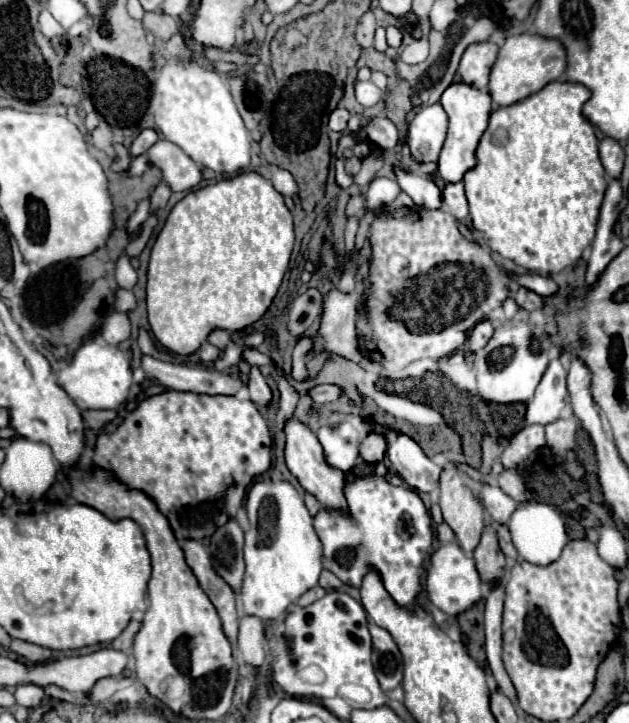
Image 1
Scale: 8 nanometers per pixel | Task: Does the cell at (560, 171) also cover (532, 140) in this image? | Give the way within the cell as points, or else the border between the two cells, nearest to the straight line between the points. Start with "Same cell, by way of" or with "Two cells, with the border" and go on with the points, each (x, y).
Same cell, by way of (545, 177)

